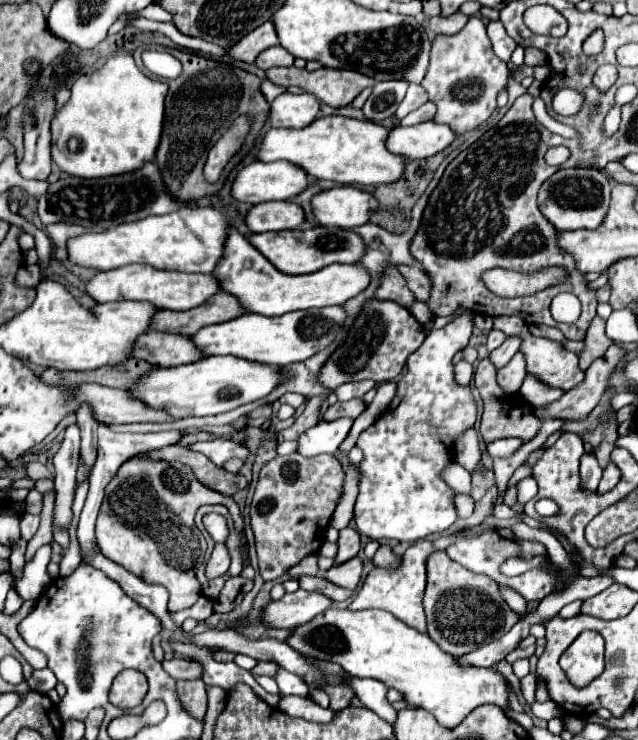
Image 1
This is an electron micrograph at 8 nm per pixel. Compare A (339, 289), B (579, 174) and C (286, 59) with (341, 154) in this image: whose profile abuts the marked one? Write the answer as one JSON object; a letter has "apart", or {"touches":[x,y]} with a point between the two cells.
{"A":"apart","B":"apart","C":"apart"}

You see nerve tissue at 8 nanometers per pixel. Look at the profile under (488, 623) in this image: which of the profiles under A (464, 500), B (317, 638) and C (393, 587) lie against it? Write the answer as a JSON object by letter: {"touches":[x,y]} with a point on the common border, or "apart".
{"A":"apart","B":{"touches":[441,647]},"C":{"touches":[425,591]}}

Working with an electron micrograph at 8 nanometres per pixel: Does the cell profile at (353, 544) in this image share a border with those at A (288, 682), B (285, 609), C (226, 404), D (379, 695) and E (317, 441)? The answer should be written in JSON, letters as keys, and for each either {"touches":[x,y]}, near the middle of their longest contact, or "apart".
{"A":"apart","B":"apart","C":"apart","D":"apart","E":"apart"}

